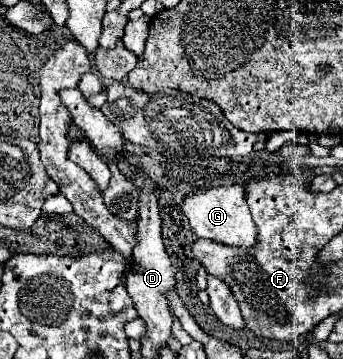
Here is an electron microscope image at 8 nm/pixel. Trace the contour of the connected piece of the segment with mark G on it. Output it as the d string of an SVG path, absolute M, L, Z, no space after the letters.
M212 187L208 191L198 191L194 195L188 195L182 203L184 215L190 221L192 231L200 239L212 239L222 245L230 247L254 247L258 243L258 229L254 227L246 197L244 197L244 187Z

